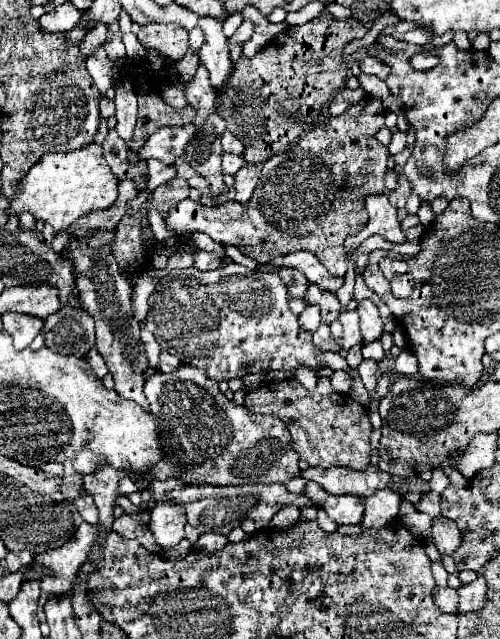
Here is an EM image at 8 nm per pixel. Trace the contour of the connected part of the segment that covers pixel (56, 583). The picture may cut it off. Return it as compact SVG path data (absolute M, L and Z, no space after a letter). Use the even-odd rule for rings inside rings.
M84 522L74 538L68 540L62 548L37 555L34 560L38 566L54 568L54 576L38 576L42 580L42 592L66 594L72 588L76 572L86 562L96 538L98 526L90 526L88 522Z

